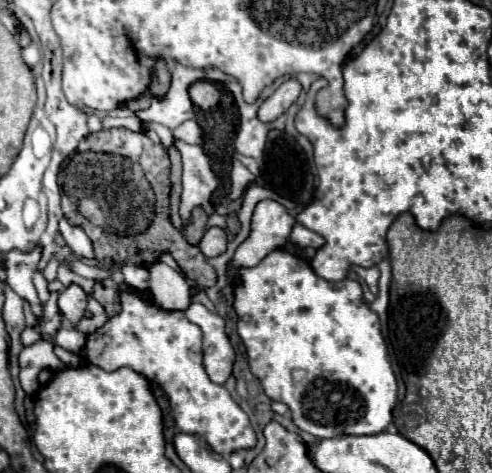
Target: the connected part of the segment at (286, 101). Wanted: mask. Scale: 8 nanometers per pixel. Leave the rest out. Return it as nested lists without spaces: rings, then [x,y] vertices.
[[[298,81],[282,83],[268,99],[262,101],[262,105],[258,107],[258,119],[262,123],[270,123],[270,121],[278,119],[298,99],[300,91],[302,91],[302,85]]]

